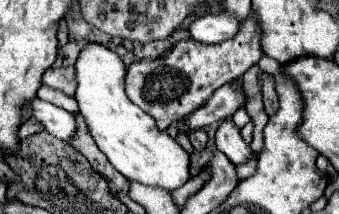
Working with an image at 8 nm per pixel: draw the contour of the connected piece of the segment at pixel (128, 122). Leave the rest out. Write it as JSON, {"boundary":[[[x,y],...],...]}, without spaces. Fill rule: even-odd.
{"boundary":[[[95,42],[83,46],[75,62],[79,112],[101,152],[127,180],[175,190],[189,180],[189,154],[167,132],[159,132],[155,120],[127,98],[125,72],[125,62],[117,52]]]}

